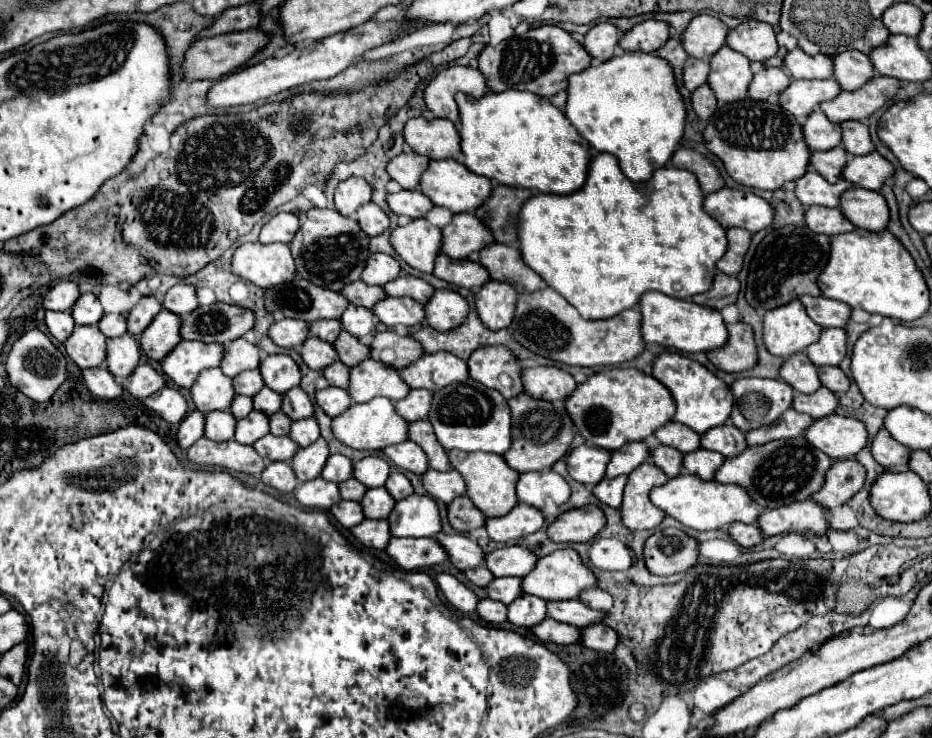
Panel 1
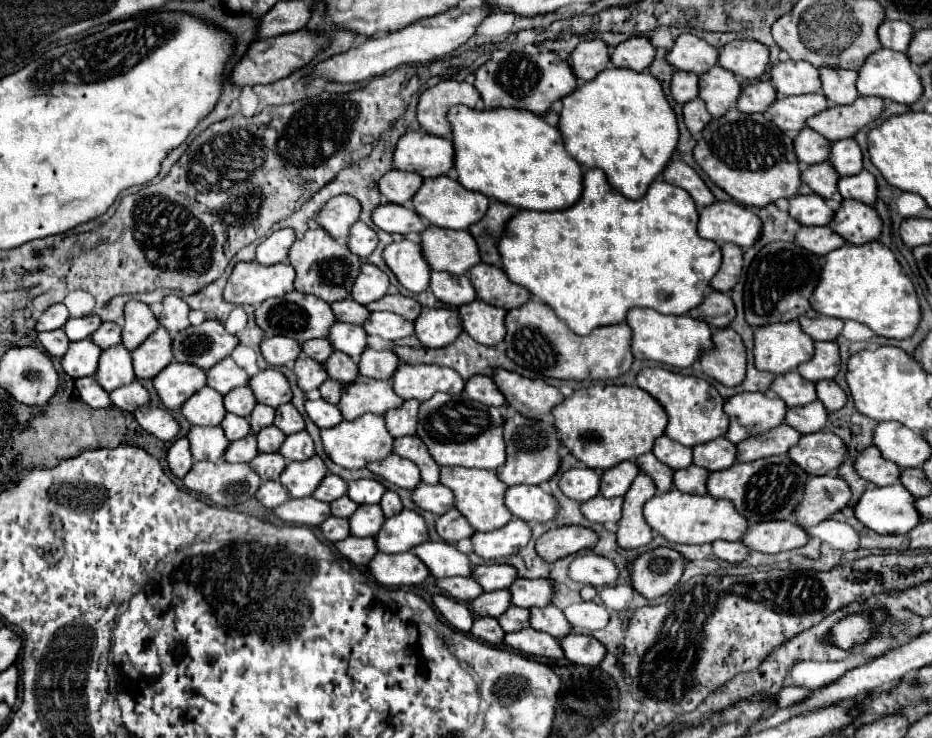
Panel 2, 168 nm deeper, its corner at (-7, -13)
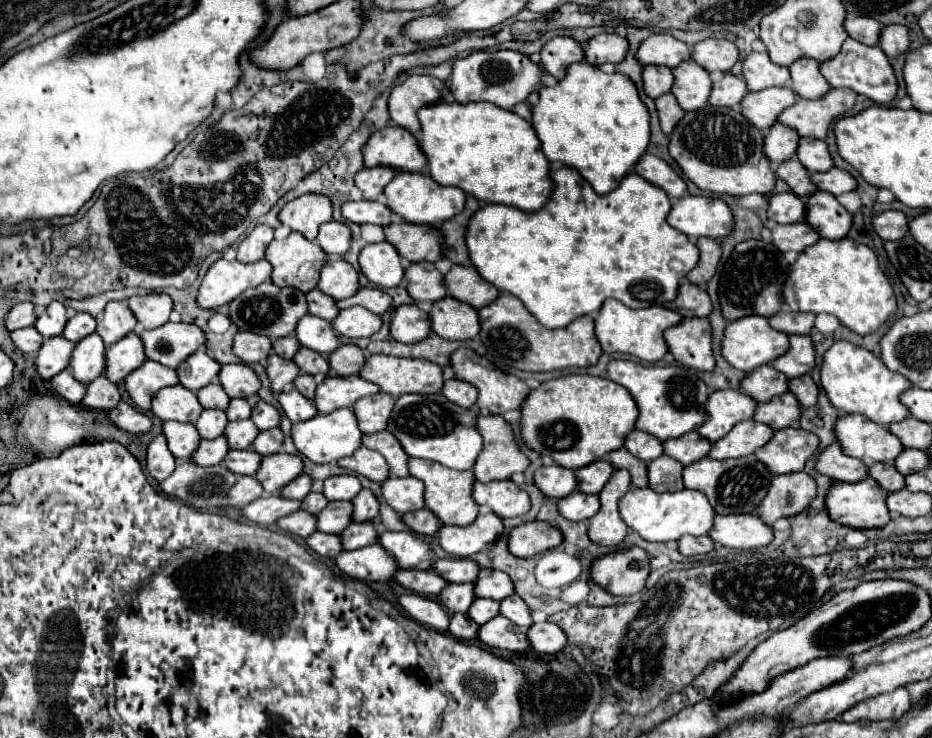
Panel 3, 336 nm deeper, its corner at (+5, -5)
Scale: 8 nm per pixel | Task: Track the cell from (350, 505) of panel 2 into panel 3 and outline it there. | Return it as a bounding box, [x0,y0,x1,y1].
[302,492,326,514]

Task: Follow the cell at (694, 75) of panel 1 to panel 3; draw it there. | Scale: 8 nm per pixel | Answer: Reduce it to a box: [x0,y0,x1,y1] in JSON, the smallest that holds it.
[642,66,674,98]

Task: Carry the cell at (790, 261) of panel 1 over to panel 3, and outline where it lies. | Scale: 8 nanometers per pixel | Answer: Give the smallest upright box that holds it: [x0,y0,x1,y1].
[718,240,788,322]

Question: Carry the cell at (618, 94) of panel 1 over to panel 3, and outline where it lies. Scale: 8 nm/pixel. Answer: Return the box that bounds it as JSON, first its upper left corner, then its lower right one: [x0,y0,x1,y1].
[532,62,650,194]

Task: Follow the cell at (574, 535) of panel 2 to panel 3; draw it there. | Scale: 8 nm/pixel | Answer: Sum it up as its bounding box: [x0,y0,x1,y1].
[508,522,562,558]

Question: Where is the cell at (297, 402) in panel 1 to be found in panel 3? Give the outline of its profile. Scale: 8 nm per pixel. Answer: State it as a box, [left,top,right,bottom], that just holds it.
[250,400,280,432]

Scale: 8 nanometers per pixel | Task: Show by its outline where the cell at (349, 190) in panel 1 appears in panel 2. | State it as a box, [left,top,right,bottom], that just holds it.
[316,196,362,242]

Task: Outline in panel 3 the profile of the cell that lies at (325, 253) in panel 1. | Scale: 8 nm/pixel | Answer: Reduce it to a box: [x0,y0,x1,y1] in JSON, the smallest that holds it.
[264,232,326,292]

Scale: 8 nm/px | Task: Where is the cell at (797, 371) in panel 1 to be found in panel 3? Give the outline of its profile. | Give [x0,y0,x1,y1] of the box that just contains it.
[740,364,788,404]

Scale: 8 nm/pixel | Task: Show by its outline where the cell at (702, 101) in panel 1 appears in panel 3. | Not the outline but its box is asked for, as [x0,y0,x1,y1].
[656,92,682,134]

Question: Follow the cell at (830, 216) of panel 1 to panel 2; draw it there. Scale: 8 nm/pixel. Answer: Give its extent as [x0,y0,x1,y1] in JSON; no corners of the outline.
[796,226,846,256]

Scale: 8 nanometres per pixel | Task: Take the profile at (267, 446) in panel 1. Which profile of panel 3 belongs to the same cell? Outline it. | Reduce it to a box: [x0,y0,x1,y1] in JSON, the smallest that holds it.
[222,448,262,476]

